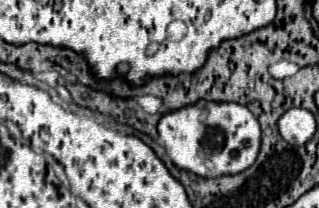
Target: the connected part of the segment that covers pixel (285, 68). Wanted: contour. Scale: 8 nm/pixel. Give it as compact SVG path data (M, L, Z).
M280 60L269 66L268 71L275 79L284 79L285 77L294 75L300 67L297 64L287 60Z

